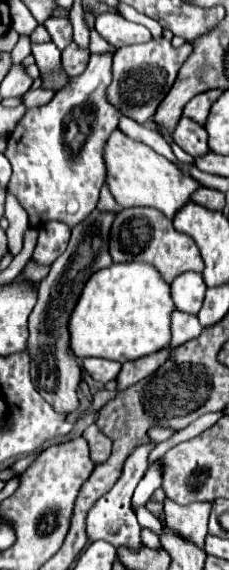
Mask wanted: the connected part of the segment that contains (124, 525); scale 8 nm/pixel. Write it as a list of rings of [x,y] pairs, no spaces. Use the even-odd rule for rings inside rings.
[[[154,441],[150,443],[142,443],[138,445],[126,459],[124,467],[122,467],[122,475],[120,479],[116,481],[116,485],[96,501],[96,505],[90,509],[88,513],[88,519],[86,519],[86,533],[88,533],[88,539],[90,541],[98,541],[98,539],[104,539],[108,541],[110,545],[114,545],[116,549],[120,547],[128,547],[132,551],[138,551],[142,547],[142,541],[140,541],[140,525],[136,521],[136,515],[134,511],[130,509],[130,499],[132,499],[132,493],[136,489],[136,485],[140,483],[140,479],[144,477],[146,469],[148,469],[148,457],[150,457],[150,451],[156,447]]]

